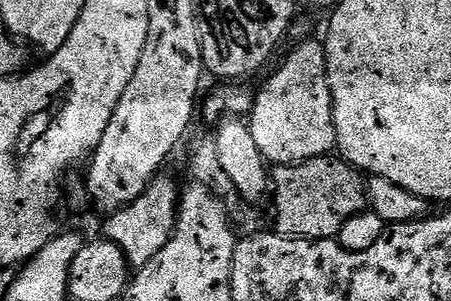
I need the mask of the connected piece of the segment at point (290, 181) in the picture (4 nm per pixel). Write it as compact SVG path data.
M338 157L310 159L307 163L291 163L273 168L274 223L279 235L292 235L296 239L332 239L353 215L367 210L366 185L363 176L349 163Z

